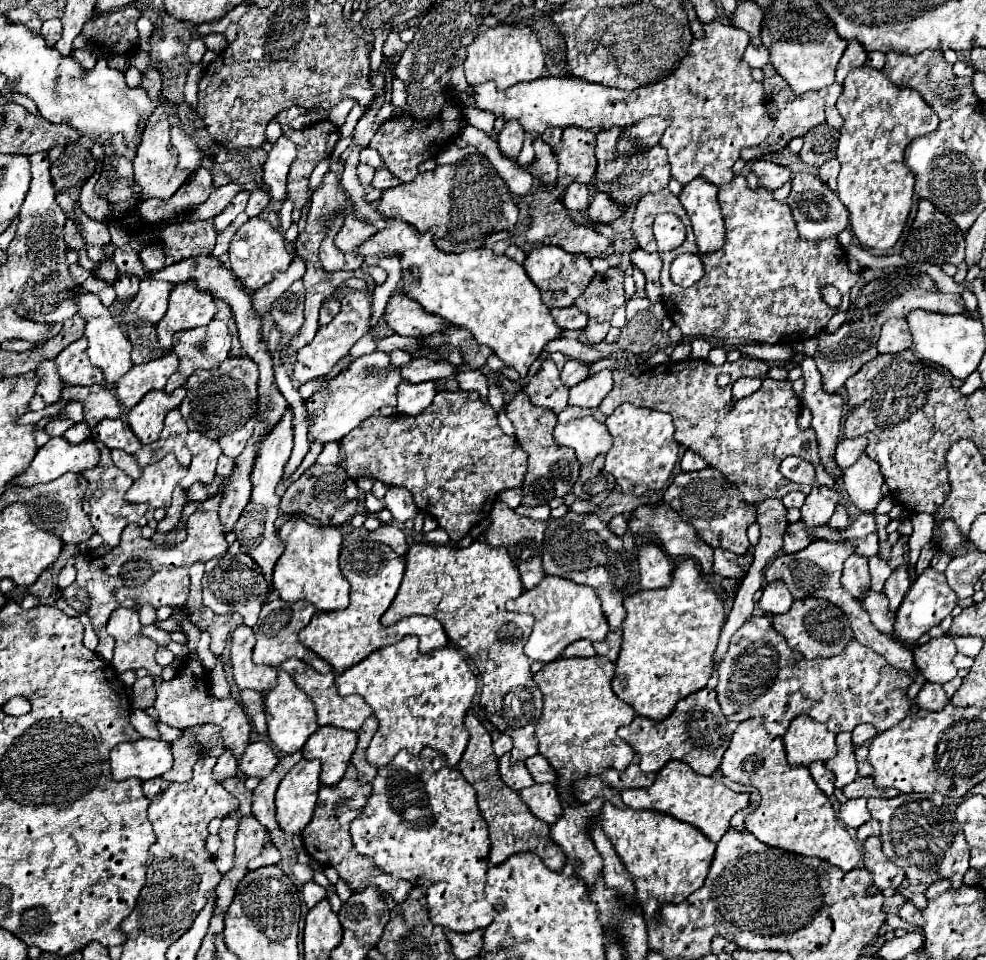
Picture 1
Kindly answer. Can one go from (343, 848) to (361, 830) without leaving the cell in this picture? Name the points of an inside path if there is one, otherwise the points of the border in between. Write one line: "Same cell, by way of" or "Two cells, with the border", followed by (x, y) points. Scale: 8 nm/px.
Two cells, with the border (372, 792), (359, 818), (356, 818), (351, 823), (350, 834), (356, 852), (374, 861), (374, 864), (379, 869)

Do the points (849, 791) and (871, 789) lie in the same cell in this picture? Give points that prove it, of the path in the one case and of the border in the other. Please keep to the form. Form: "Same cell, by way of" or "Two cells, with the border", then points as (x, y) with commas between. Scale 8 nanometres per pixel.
Same cell, by way of (860, 786)

